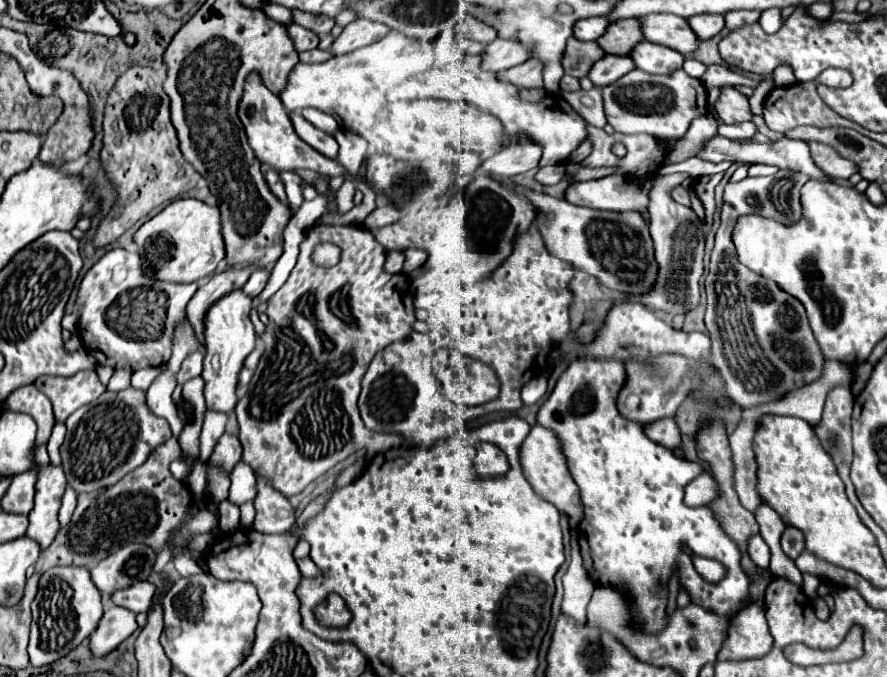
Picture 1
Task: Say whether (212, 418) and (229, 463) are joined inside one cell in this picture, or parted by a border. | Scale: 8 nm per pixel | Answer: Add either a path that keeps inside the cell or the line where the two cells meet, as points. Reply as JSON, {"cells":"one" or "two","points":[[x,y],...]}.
{"cells":"two","points":[[210,461],[215,443],[219,441],[219,437],[226,431]]}

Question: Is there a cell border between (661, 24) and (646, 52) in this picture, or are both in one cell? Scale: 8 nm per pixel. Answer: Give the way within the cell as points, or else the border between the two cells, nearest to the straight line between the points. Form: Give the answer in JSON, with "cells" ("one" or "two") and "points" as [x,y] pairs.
{"cells":"two","points":[[642,40],[673,48],[687,57]]}

